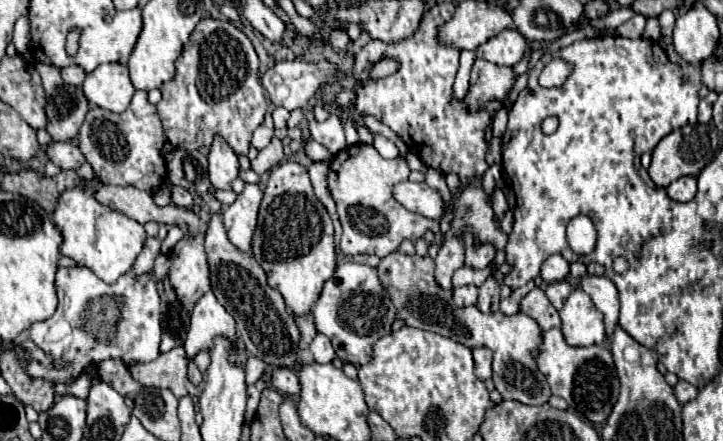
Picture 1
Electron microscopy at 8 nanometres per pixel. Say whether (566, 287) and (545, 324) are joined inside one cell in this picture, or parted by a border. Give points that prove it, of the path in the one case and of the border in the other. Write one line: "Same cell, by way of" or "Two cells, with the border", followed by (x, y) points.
Two cells, with the border (544, 286), (546, 296), (554, 305), (554, 308), (556, 308), (556, 310), (559, 311)

